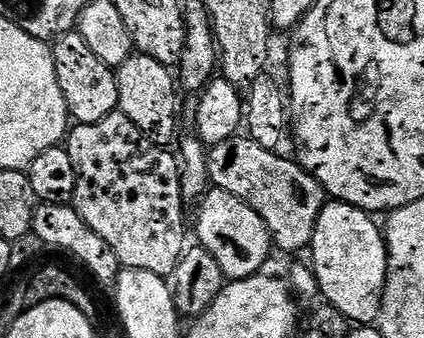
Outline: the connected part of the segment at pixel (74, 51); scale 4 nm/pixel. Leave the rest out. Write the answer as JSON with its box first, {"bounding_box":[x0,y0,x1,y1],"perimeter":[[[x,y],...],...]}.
{"bounding_box":[52,31,118,124],"perimeter":[[[77,31],[59,36],[53,42],[52,52],[60,91],[64,93],[68,111],[77,124],[100,123],[100,119],[118,109],[118,98],[115,96],[118,92],[117,72],[92,55],[92,47],[84,43]]]}

